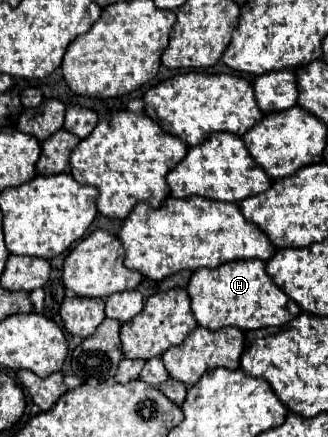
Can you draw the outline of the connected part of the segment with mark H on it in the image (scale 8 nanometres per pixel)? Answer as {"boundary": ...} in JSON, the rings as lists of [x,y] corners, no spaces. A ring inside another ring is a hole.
{"boundary":[[[232,260],[212,270],[196,270],[186,286],[186,292],[192,302],[194,318],[208,330],[220,330],[226,326],[236,326],[240,330],[284,326],[302,312],[300,306],[266,274],[264,260]]]}

